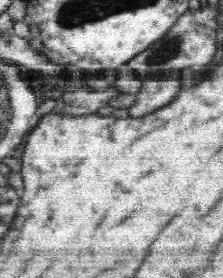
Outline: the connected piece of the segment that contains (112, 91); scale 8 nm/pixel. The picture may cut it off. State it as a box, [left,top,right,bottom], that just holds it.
[52,85,119,116]

